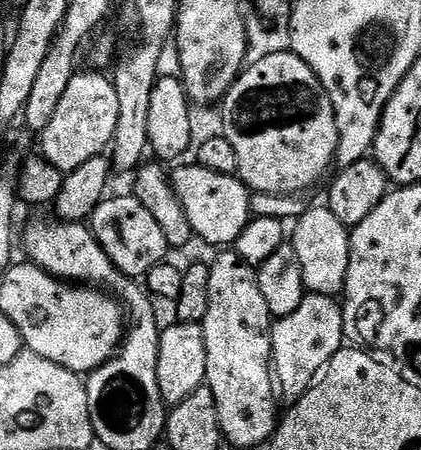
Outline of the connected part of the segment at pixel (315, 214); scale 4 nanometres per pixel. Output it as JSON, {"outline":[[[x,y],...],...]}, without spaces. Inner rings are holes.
{"outline":[[[323,204],[308,208],[294,226],[295,235],[292,238],[290,235],[289,245],[297,252],[297,260],[301,264],[301,276],[308,291],[312,294],[324,294],[327,298],[342,295],[343,285],[347,283],[351,251],[349,227],[341,224],[341,220],[337,220],[337,216],[333,216],[333,212]]]}

